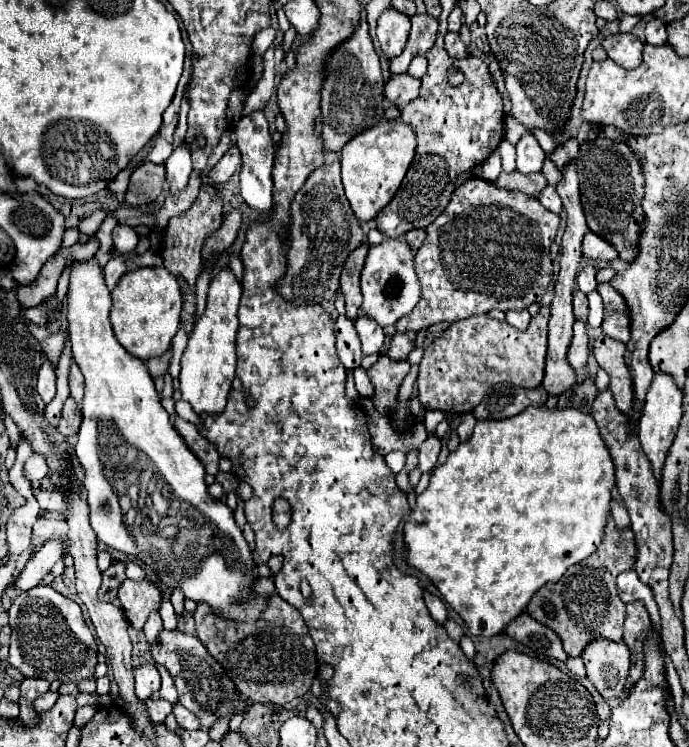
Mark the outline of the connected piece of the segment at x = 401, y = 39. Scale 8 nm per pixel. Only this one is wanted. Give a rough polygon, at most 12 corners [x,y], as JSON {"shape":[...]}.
{"shape":[[386,9],[378,17],[376,37],[382,53],[402,53],[410,19]]}

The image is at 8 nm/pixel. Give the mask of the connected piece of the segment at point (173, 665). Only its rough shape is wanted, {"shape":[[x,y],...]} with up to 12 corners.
{"shape":[[162,629],[150,645],[180,703],[208,731],[246,711],[198,637]]}

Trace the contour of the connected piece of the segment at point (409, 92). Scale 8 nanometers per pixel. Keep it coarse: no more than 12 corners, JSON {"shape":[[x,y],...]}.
{"shape":[[394,75],[386,87],[386,99],[402,109],[418,97],[420,81]]}

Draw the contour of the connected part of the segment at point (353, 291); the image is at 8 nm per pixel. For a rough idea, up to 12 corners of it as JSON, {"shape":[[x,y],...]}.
{"shape":[[368,245],[350,253],[340,275],[346,317],[356,319],[362,293],[360,271]]}

